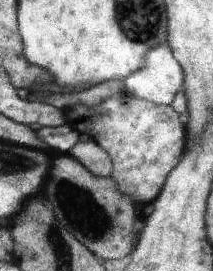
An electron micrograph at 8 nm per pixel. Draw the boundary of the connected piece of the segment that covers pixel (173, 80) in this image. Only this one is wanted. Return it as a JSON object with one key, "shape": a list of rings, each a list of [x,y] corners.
{"shape":[[[166,44],[152,50],[146,58],[140,70],[124,78],[125,92],[156,106],[172,104],[174,96],[183,91],[182,67]]]}

